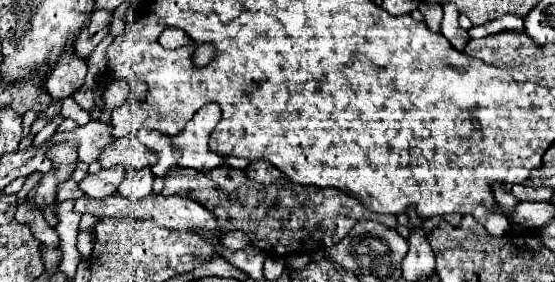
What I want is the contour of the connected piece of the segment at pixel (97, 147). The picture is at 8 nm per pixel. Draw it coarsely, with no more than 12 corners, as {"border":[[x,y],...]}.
{"border":[[89,121],[69,133],[55,133],[51,141],[73,141],[79,161],[99,159],[115,137],[111,123]]}

